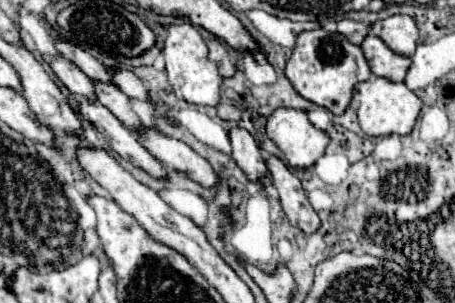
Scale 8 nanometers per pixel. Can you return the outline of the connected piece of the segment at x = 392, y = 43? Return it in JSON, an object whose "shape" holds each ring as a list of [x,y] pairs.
{"shape":[[[388,16],[384,20],[376,20],[372,26],[372,34],[382,38],[388,48],[398,54],[412,56],[418,44],[418,28],[410,16]]]}

